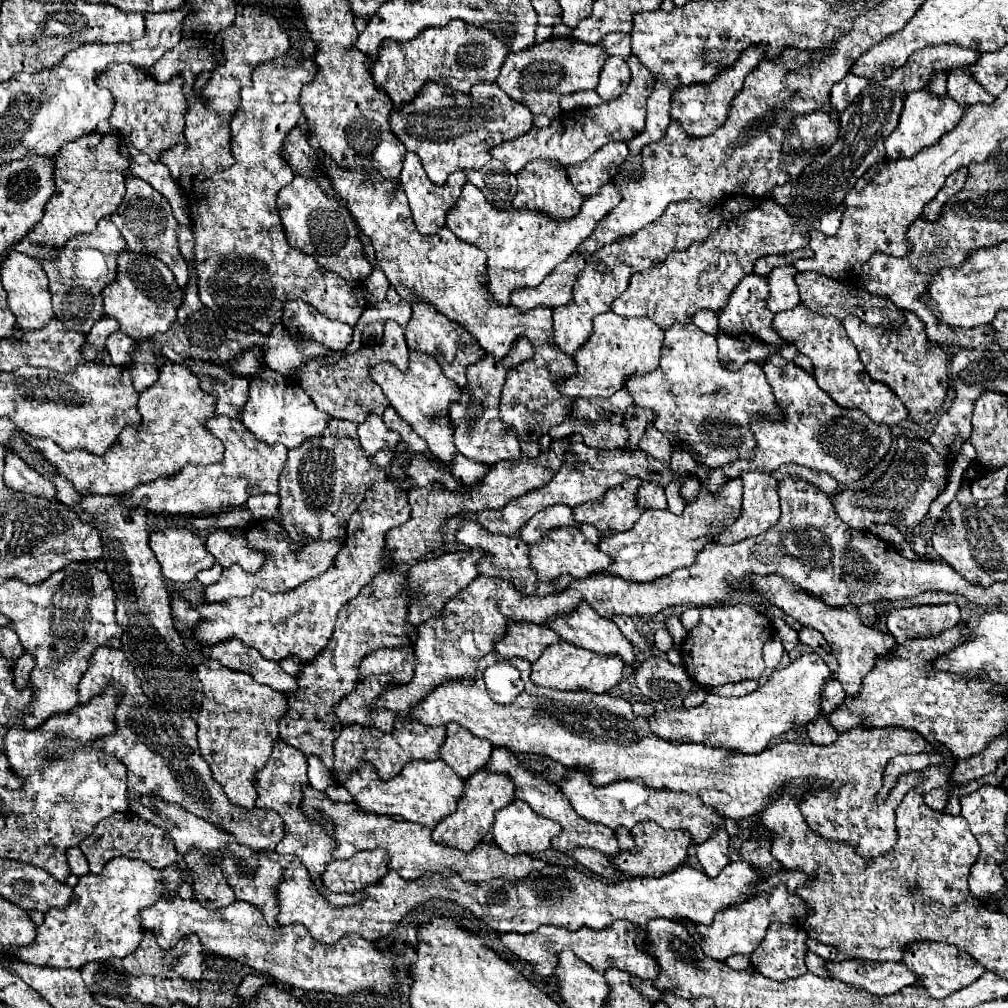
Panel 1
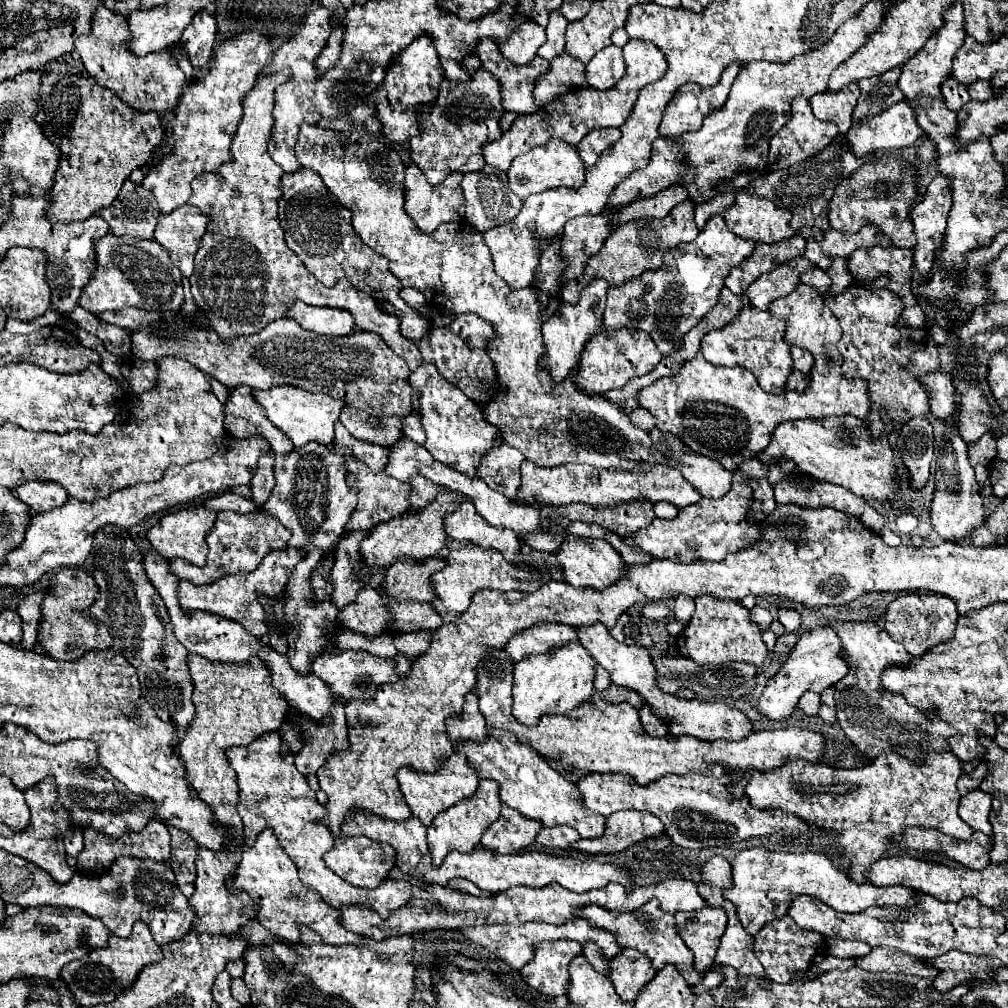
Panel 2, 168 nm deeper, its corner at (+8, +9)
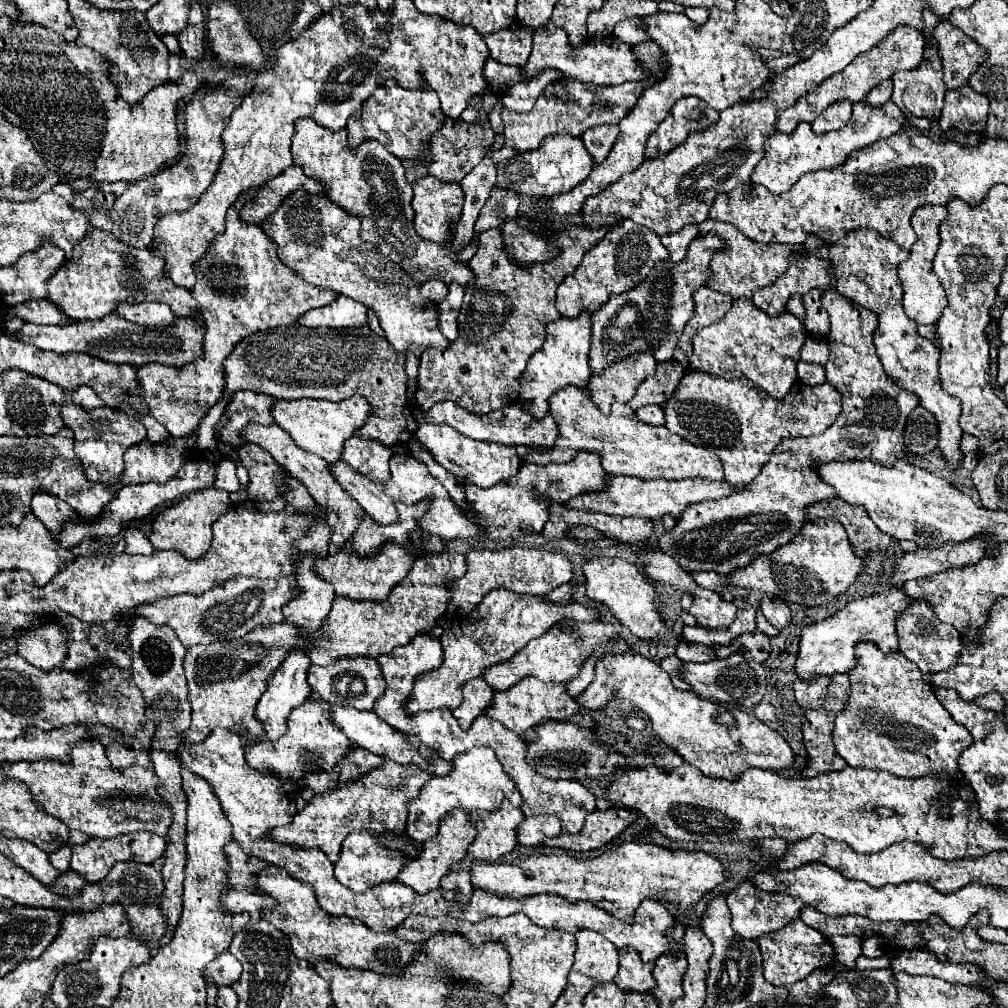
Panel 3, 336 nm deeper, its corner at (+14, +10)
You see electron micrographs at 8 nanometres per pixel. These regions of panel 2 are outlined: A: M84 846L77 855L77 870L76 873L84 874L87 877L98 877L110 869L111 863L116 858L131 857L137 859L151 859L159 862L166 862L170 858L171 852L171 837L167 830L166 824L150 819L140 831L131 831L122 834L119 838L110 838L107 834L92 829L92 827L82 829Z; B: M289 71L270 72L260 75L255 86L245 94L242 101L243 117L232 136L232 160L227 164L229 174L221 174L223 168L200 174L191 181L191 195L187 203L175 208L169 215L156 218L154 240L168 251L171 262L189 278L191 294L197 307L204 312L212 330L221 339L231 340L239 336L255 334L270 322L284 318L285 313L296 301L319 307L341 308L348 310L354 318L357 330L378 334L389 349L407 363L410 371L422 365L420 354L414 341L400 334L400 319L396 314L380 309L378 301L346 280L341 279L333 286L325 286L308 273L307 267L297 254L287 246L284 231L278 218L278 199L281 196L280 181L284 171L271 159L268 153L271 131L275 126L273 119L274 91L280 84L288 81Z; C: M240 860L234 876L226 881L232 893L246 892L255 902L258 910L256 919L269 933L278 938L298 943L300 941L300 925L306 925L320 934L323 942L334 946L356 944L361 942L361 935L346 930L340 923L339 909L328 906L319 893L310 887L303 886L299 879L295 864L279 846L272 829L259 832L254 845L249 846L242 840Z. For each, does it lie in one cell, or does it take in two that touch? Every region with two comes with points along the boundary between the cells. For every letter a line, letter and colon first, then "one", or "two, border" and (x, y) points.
A: one
B: two, border (186, 204), (192, 205), (207, 218), (203, 234), (194, 253), (193, 271), (188, 277)
C: one

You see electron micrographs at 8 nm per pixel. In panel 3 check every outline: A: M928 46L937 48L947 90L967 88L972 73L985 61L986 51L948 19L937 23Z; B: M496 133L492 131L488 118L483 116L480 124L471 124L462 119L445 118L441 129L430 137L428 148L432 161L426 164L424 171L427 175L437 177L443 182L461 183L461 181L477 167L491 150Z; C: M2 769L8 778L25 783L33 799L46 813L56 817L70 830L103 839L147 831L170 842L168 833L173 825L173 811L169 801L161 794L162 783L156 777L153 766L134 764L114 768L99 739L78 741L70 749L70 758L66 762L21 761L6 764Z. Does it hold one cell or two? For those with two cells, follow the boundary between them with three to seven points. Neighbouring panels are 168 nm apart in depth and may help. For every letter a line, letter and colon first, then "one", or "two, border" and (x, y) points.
A: one
B: one
C: one

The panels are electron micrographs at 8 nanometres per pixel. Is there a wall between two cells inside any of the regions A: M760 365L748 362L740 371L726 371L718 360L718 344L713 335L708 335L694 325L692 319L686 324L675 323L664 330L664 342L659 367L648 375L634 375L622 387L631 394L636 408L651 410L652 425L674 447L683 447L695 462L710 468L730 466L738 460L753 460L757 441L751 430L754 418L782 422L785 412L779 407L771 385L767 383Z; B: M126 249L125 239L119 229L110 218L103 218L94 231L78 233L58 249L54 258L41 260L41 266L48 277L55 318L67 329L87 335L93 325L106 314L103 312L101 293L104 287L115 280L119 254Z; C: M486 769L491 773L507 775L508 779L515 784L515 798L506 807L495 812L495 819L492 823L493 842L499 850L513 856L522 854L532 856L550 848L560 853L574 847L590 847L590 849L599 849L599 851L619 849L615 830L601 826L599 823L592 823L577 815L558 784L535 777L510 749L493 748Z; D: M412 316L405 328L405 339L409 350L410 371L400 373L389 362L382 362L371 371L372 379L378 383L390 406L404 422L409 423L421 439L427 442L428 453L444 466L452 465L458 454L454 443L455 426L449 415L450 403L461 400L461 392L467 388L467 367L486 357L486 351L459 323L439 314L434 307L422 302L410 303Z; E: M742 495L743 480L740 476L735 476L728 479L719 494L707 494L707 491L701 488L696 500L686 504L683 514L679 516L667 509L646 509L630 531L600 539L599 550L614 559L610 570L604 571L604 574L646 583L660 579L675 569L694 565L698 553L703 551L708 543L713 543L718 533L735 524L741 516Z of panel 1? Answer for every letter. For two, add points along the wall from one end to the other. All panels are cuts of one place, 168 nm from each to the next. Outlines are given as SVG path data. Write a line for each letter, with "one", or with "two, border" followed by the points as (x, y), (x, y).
A: one
B: one
C: two, border (515, 798), (520, 798), (537, 814), (558, 824), (560, 833), (551, 841), (552, 847)
D: two, border (410, 350), (419, 350), (434, 357), (442, 371), (461, 390)
E: one

